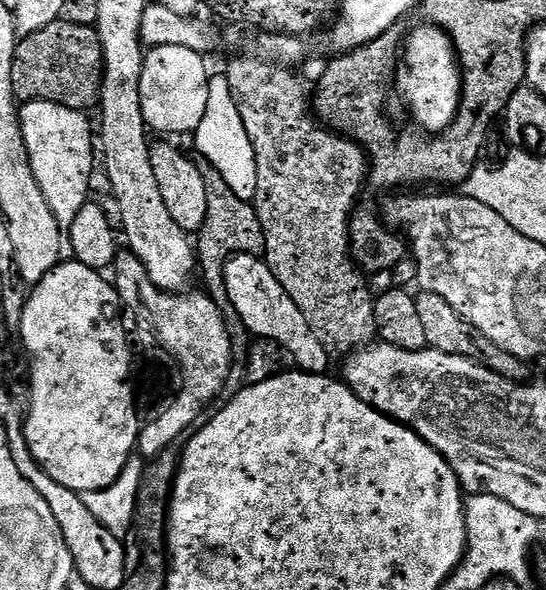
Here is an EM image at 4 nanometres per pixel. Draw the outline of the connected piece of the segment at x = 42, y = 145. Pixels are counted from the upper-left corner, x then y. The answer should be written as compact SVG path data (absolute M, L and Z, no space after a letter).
M28 100L28 104L24 103L19 109L27 162L33 170L33 178L37 178L37 186L41 186L41 194L45 194L45 202L49 202L49 210L53 210L53 218L57 218L61 230L60 261L71 262L75 260L73 222L89 202L90 196L87 195L91 192L91 171L95 168L97 144L95 140L91 141L91 124L84 113L53 102Z

